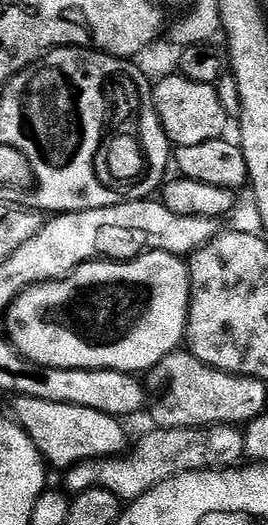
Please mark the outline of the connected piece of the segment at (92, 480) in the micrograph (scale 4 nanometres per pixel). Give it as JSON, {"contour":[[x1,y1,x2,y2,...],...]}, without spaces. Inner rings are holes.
{"contour":[[217,424,206,428,156,428,151,431,136,445,131,445,132,453,130,448,125,456,84,460,83,463,67,469,63,473,63,487,72,494,101,488,110,490,110,494,114,494,122,502,131,502,142,498,144,492,149,492,154,486,181,476,183,472,210,472,234,468,245,459,244,433,236,426]]}

